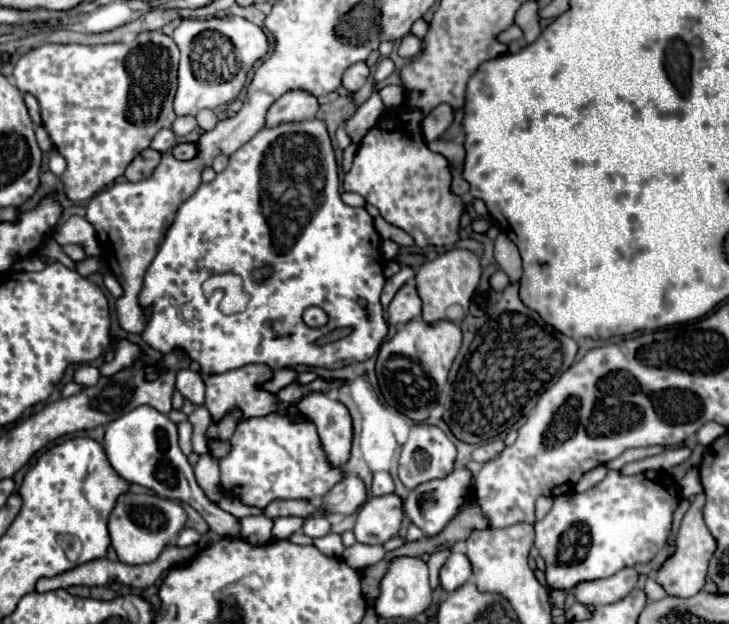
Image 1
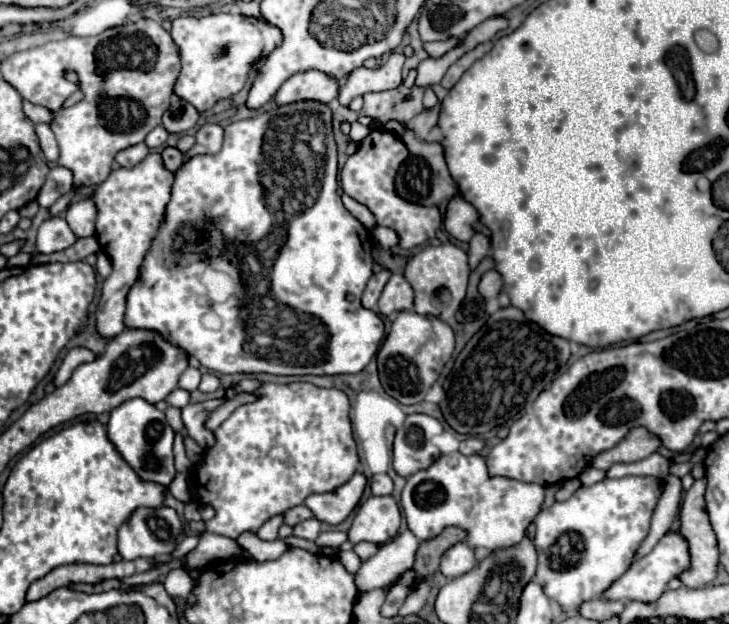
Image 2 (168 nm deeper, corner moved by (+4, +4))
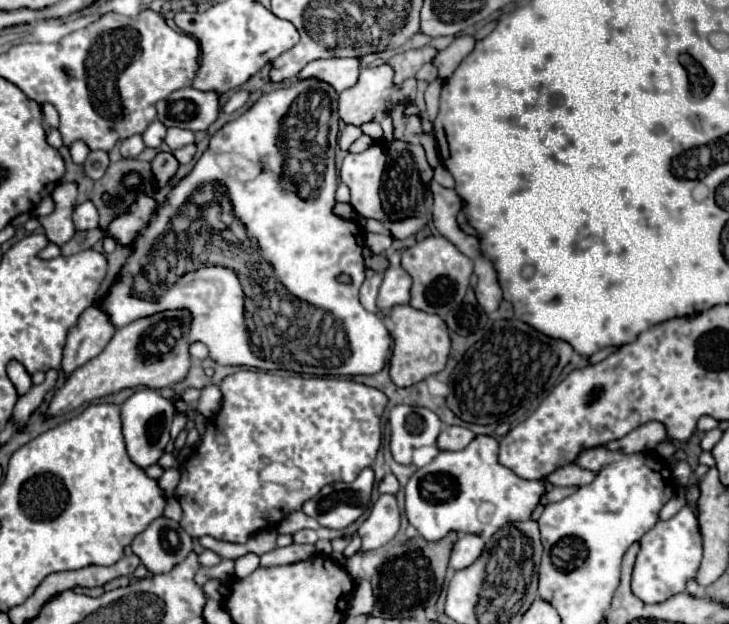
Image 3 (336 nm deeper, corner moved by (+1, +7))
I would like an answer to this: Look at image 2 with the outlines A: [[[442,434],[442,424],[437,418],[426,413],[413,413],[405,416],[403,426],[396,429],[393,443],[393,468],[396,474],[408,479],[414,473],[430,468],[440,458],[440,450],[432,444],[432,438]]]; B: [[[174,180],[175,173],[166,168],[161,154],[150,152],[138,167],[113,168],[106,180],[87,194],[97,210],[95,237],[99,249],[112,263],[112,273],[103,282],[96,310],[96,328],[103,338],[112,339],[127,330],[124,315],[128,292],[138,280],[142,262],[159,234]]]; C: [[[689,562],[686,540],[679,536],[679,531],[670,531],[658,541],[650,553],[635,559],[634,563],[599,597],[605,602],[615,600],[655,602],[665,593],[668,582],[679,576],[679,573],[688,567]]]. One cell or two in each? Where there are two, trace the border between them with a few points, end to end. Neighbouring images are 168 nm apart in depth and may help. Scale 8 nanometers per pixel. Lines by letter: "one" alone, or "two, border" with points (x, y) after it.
A: one
B: one
C: one

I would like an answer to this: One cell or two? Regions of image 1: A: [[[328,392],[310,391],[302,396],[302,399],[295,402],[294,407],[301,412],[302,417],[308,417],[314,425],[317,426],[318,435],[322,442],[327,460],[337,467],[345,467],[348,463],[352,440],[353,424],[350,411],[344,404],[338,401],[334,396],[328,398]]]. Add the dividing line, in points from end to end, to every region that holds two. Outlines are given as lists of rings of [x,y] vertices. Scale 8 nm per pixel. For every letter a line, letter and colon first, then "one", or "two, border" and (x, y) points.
A: one

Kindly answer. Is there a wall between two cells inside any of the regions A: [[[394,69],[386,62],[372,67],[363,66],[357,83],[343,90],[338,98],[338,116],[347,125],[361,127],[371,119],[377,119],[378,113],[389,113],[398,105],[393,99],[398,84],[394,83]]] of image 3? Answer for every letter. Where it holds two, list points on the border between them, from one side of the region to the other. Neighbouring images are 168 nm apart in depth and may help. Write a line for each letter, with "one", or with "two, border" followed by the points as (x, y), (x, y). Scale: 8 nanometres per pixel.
A: one

